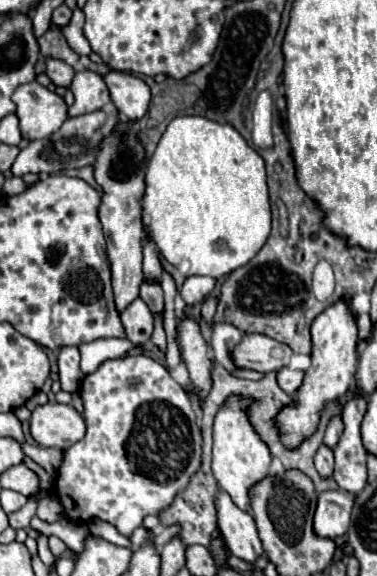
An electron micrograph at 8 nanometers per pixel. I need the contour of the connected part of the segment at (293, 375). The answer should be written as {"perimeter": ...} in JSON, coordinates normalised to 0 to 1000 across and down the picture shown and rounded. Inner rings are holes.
{"perimeter":[[[745,639],[740,649],[735,649],[740,670],[745,670],[761,684],[772,684],[772,688],[798,674],[804,656],[809,656],[809,646],[804,646],[804,642],[761,642],[761,639]]]}

